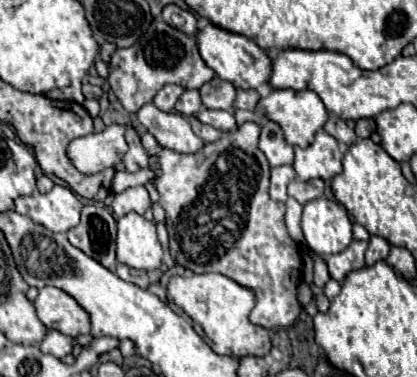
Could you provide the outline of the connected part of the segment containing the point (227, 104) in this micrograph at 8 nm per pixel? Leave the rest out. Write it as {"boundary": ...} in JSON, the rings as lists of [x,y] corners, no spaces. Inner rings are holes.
{"boundary":[[[214,78],[212,82],[204,84],[200,88],[202,104],[206,108],[220,108],[220,110],[232,110],[232,104],[236,100],[236,88],[228,80]]]}

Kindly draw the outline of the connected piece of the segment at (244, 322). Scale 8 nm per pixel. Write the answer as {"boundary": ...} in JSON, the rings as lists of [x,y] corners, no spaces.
{"boundary":[[[222,274],[174,276],[168,284],[167,301],[174,312],[190,320],[194,330],[216,354],[234,358],[268,354],[268,330],[248,320],[248,314],[256,304],[256,292],[252,288],[240,286]]]}

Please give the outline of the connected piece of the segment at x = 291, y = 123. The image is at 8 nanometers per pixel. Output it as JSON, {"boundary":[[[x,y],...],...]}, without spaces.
{"boundary":[[[272,90],[266,98],[260,100],[260,106],[266,110],[268,118],[272,118],[274,122],[278,122],[282,126],[286,140],[292,146],[300,146],[300,148],[310,146],[314,142],[316,132],[328,120],[328,110],[326,110],[324,102],[312,90],[300,90],[300,92],[296,92],[296,90]]]}

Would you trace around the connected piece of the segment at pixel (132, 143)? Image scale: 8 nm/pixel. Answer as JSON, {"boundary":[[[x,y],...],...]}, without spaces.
{"boundary":[[[128,126],[126,132],[126,140],[128,140],[128,152],[124,154],[124,166],[128,172],[138,172],[140,168],[148,166],[148,156],[146,150],[142,148],[142,142],[138,138],[138,134],[132,130],[132,126]]]}

